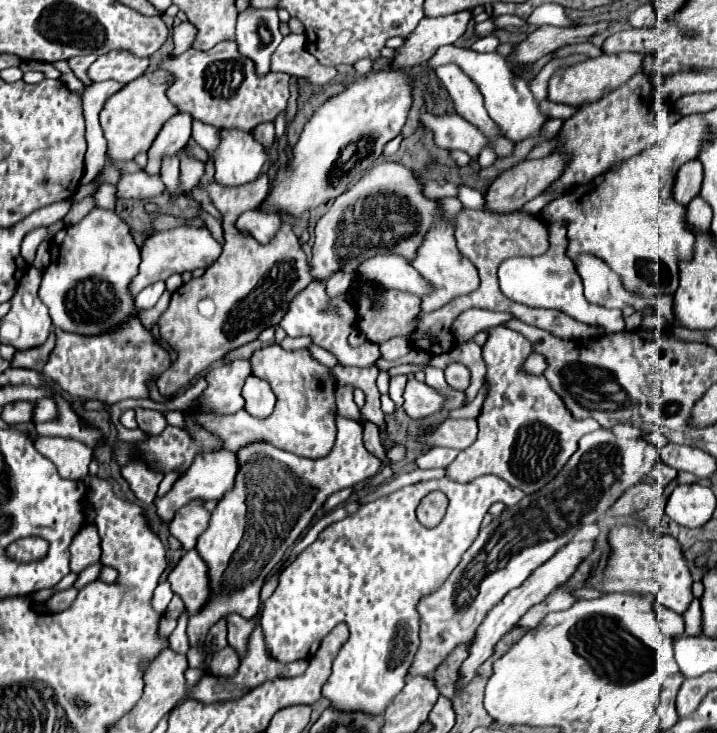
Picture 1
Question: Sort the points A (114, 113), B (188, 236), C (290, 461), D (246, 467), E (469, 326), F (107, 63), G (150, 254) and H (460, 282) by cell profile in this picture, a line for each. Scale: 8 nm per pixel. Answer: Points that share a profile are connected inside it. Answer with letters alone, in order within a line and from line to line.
A
B G
C D
E
F
H

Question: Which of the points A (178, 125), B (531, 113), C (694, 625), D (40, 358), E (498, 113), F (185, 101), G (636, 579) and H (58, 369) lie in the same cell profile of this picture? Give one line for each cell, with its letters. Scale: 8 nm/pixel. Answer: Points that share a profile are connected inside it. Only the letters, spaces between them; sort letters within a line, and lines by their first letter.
A
B E
C
D
F
G
H

